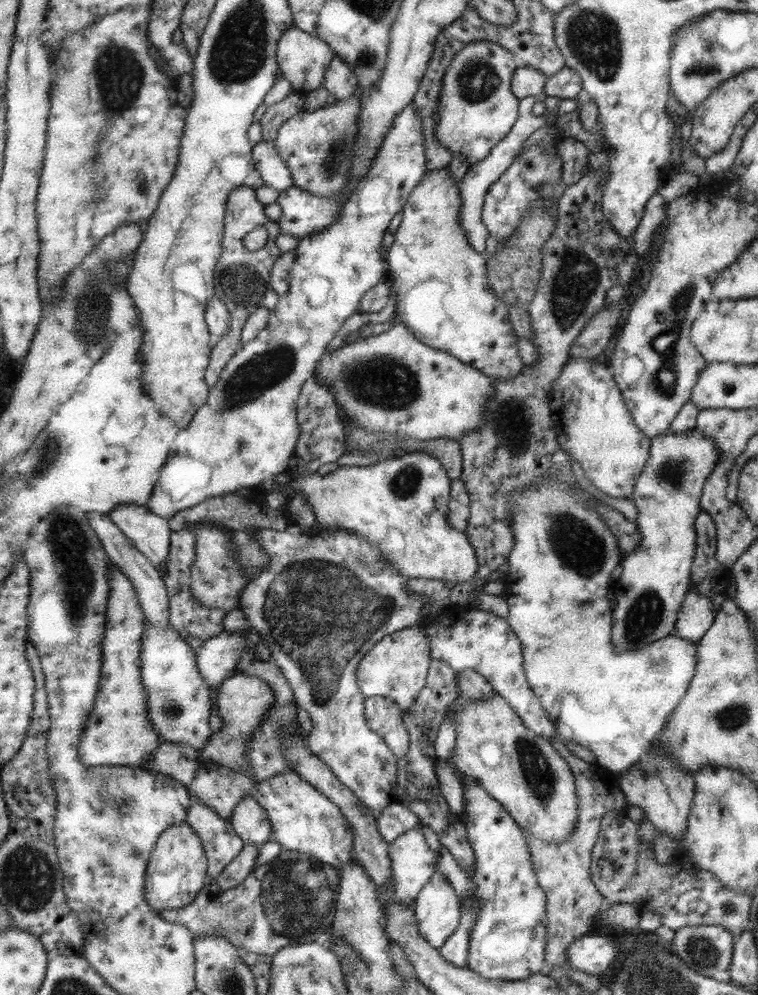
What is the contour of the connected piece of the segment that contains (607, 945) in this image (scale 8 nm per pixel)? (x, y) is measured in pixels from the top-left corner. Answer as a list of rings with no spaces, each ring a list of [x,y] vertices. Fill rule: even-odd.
[[[592,932],[574,939],[567,950],[567,962],[576,970],[600,975],[608,971],[611,962],[620,954],[620,945],[612,937],[600,932]]]

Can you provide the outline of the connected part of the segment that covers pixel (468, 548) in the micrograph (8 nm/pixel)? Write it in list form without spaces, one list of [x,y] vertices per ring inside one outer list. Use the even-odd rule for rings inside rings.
[[[415,451],[401,456],[382,459],[367,467],[339,466],[326,476],[314,474],[292,474],[289,486],[294,494],[305,496],[316,521],[322,530],[343,530],[367,540],[395,568],[396,574],[410,578],[446,581],[452,585],[464,581],[478,580],[478,559],[474,547],[463,531],[458,531],[448,520],[451,478],[440,461],[430,453]]]

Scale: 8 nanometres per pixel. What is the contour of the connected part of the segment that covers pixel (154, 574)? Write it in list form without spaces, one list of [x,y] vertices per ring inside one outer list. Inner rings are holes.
[[[85,511],[90,528],[94,530],[96,536],[103,544],[105,553],[109,556],[112,564],[116,565],[130,580],[132,588],[137,592],[136,596],[140,606],[143,608],[146,623],[155,627],[170,627],[169,624],[169,600],[157,568],[144,556],[135,546],[134,543],[111,521],[108,515],[100,514],[96,511]]]

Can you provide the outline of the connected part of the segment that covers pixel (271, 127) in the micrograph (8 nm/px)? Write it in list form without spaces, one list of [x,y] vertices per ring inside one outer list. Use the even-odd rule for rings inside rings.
[[[294,90],[284,100],[276,104],[267,105],[265,113],[259,120],[263,139],[274,141],[277,137],[278,129],[282,127],[282,123],[298,114],[305,107],[306,98],[300,96]]]

